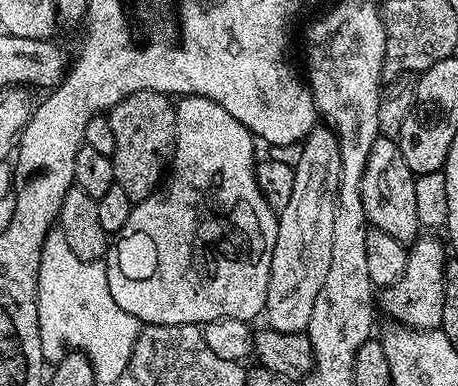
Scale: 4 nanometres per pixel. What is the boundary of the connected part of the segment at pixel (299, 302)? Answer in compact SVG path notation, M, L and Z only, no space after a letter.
M328 126L315 127L303 141L302 157L294 167L291 199L278 214L277 242L264 314L278 332L305 331L310 324L316 297L331 266L332 233L338 208L340 174L338 138Z

